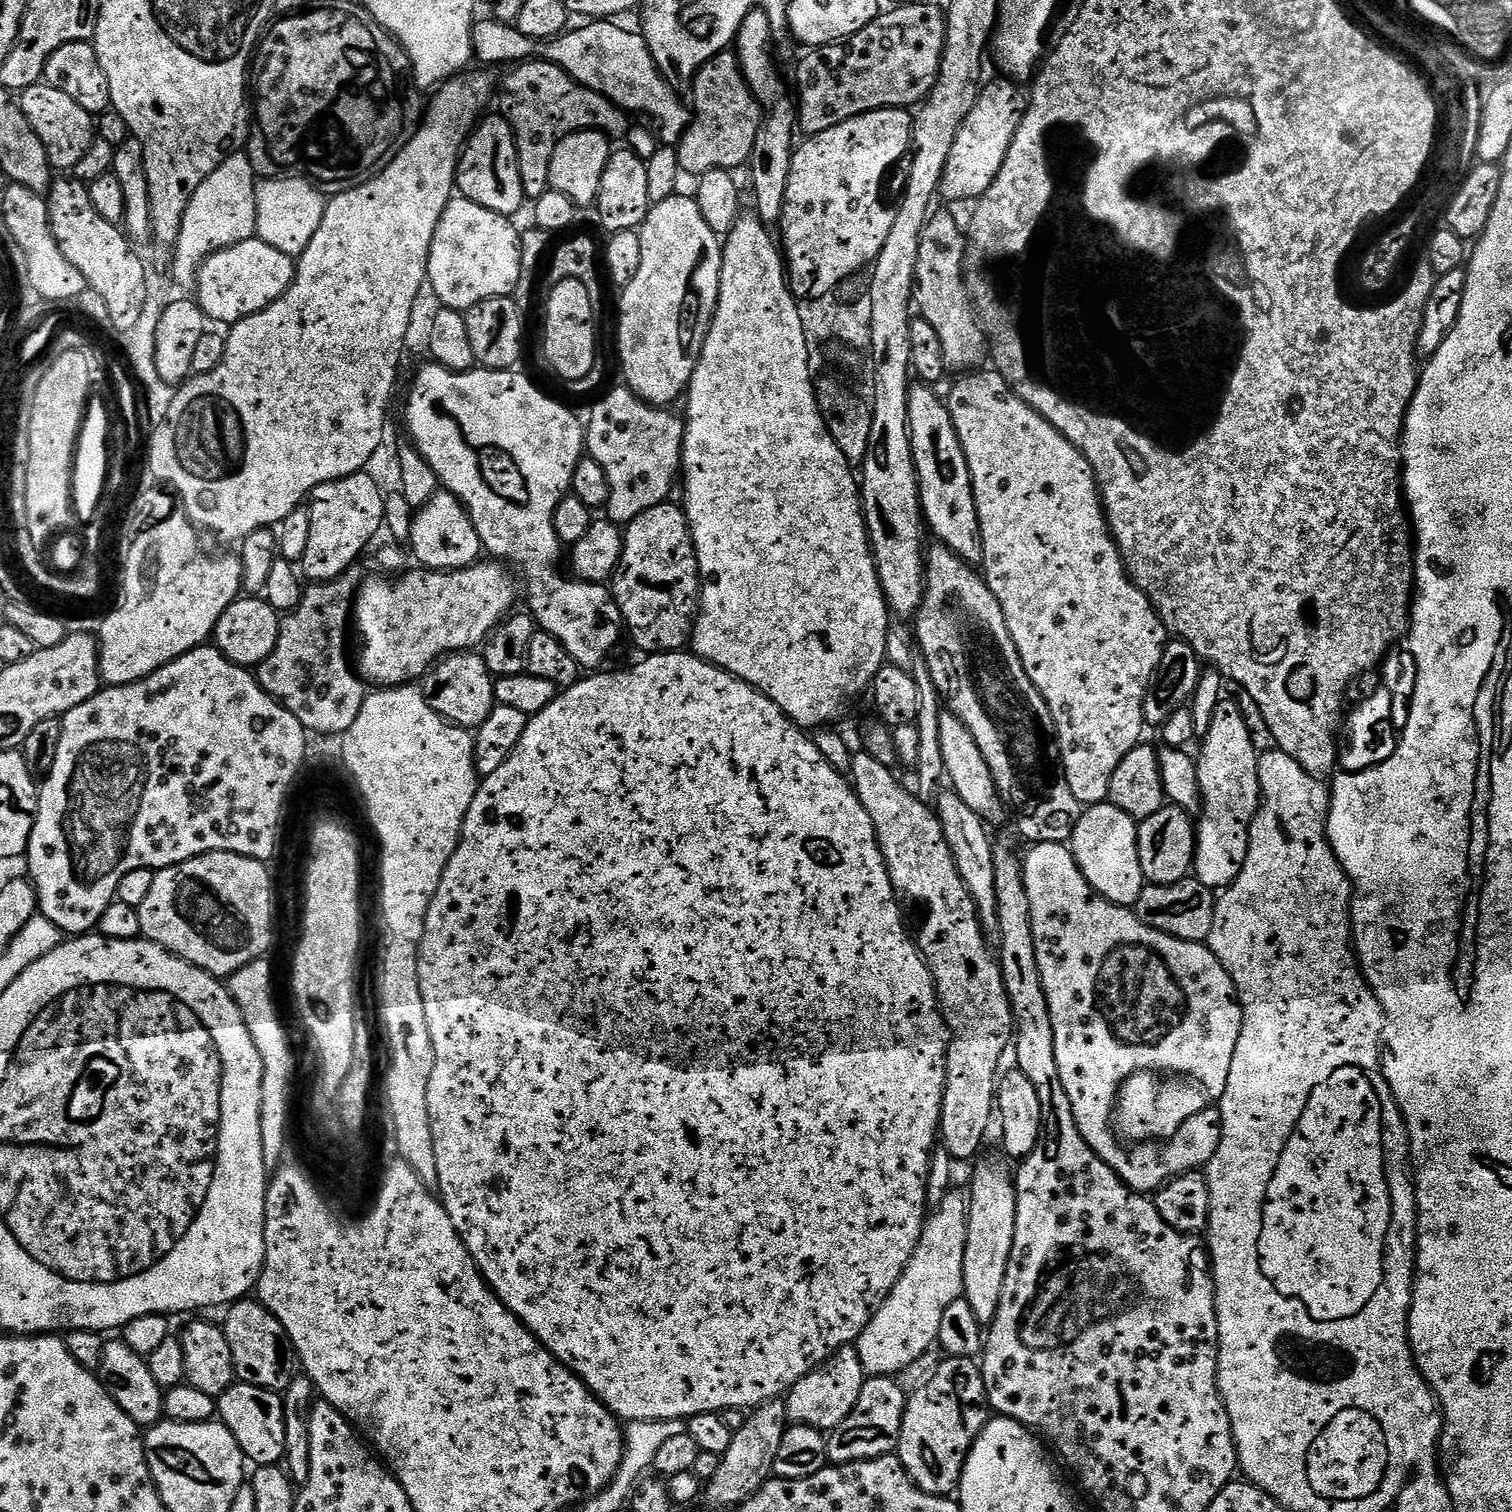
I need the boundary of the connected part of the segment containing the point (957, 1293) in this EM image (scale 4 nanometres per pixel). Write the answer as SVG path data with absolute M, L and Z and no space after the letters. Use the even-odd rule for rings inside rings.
M949 1190L946 1198L942 1198L940 1205L925 1219L918 1246L894 1290L890 1290L854 1345L869 1377L895 1377L915 1360L933 1351L938 1341L938 1325L942 1323L942 1314L946 1314L950 1302L964 1295L962 1262L966 1254L967 1229L965 1193Z

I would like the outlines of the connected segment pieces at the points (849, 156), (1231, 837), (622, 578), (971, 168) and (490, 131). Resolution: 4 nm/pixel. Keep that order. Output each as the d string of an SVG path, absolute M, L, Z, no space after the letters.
M902 108L867 112L830 130L822 130L822 134L807 137L803 141L805 144L793 151L790 182L786 186L786 202L782 206L778 231L788 287L797 301L830 294L830 290L837 288L846 278L863 273L878 258L882 246L886 246L897 205L880 201L880 183L903 156L905 159L909 155L913 119L913 113Z
M1228 698L1221 699L1220 704L1213 712L1213 720L1210 722L1210 730L1205 734L1200 744L1200 756L1196 760L1198 786L1203 800L1203 807L1198 815L1198 823L1196 829L1196 858L1194 861L1194 876L1195 879L1202 882L1202 886L1213 890L1223 890L1229 888L1230 885L1238 878L1238 874L1242 874L1242 866L1246 862L1246 854L1250 846L1250 826L1256 817L1256 811L1260 809L1260 779L1258 778L1258 748L1252 745L1252 732L1248 729L1248 724L1244 721L1244 716L1240 713L1240 708L1234 701Z
M672 503L638 514L623 529L622 558L610 581L627 635L632 635L644 654L681 651L692 639L692 625L700 607L702 577L688 515L679 503Z
M985 87L980 93L976 109L968 115L966 122L958 130L958 138L954 138L954 148L950 150L950 158L940 182L940 196L948 200L979 201L986 195L994 178L998 178L998 170L1006 162L1006 154L1010 144L1014 142L1014 134L1020 129L1021 113L1010 101L994 89Z
M485 115L468 137L460 154L460 165L456 167L456 188L463 199L473 200L478 206L486 206L486 210L512 218L526 204L518 170L516 134L503 115L495 115Z

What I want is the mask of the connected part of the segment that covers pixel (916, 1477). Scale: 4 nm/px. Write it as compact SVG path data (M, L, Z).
M957 1356L941 1359L938 1370L934 1370L934 1376L917 1392L911 1393L904 1405L898 1455L904 1463L908 1477L926 1494L951 1497L959 1489L960 1475L968 1451L972 1449L972 1443L978 1438L981 1430L988 1425L989 1419L988 1395L979 1363L975 1359L967 1360Z

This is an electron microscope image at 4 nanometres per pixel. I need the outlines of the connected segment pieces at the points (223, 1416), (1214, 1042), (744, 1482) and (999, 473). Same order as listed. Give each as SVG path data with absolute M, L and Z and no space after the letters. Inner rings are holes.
M232 1384L218 1398L218 1420L234 1434L238 1446L256 1466L276 1466L285 1459L286 1422L283 1418L284 1401L277 1393L258 1386Z
M1042 842L1041 844L1032 844L1029 849L1028 853L1026 851L1023 853L1022 863L1024 865L1024 885L1026 886L1026 895L1030 898L1030 918L1032 919L1032 925L1034 926L1034 950L1038 954L1038 970L1042 974L1042 986L1046 990L1046 1002L1050 1002L1050 1022L1054 1022L1054 1054L1056 1055L1056 1061L1058 1062L1058 1074L1062 1074L1062 1086L1066 1090L1067 1097L1070 1100L1070 1106L1072 1113L1074 1114L1076 1125L1082 1134L1083 1140L1087 1142L1087 1144L1090 1145L1090 1147L1094 1149L1094 1151L1096 1151L1112 1169L1114 1169L1117 1176L1119 1176L1120 1179L1132 1189L1132 1191L1139 1192L1141 1194L1155 1193L1157 1190L1163 1188L1173 1176L1183 1176L1188 1172L1199 1171L1200 1169L1207 1167L1210 1158L1212 1158L1218 1150L1218 1143L1221 1141L1221 1118L1219 1109L1212 1108L1212 1110L1202 1111L1206 1106L1206 1098L1198 1087L1188 1084L1182 1080L1168 1080L1160 1083L1159 1078L1162 1075L1172 1076L1176 1072L1185 1072L1186 1075L1193 1076L1193 1078L1196 1079L1206 1091L1208 1091L1208 1096L1212 1099L1212 1102L1220 1101L1222 1094L1226 1090L1226 1078L1230 1078L1230 1062L1234 1058L1234 1046L1238 1046L1238 1034L1242 1030L1242 1018L1244 1017L1244 1012L1240 1009L1240 1002L1236 999L1236 987L1230 978L1230 974L1226 974L1226 970L1222 966L1222 962L1218 962L1218 958L1210 951L1207 943L1197 942L1194 940L1179 940L1170 934L1154 930L1150 926L1143 924L1143 922L1136 917L1135 911L1133 911L1131 907L1112 904L1107 898L1097 894L1090 886L1090 882L1086 882L1086 878L1082 874L1082 870L1078 866L1078 862L1072 857L1072 849L1067 843L1055 844L1054 842ZM1116 1090L1120 1090L1118 1094L1118 1102L1116 1104L1116 1126L1119 1132L1126 1139L1134 1142L1144 1142L1146 1140L1166 1140L1173 1137L1172 1140L1160 1145L1154 1142L1140 1144L1130 1151L1127 1151L1122 1145L1120 1145L1119 1142L1116 1141L1115 1134L1112 1133L1112 1103L1116 1100Z
M780 1398L767 1400L747 1413L745 1424L732 1433L729 1449L721 1455L714 1478L707 1481L703 1489L703 1499L708 1499L710 1507L734 1510L769 1480L774 1473L774 1458L778 1458L778 1446L782 1446L782 1438L789 1426L788 1406Z
M976 370L971 374L961 375L952 393L947 393L946 403L950 410L950 418L954 422L954 430L958 430L958 438L962 442L962 450L966 454L966 462L970 466L970 478L974 490L974 502L980 519L982 530L982 546L984 547L984 563L982 575L987 580L994 598L1002 606L1002 614L1006 618L1006 626L1010 630L1010 638L1014 638L1014 646L1022 658L1022 666L1034 682L1034 686L1042 694L1052 715L1059 718L1058 739L1060 754L1064 761L1066 782L1073 792L1074 798L1082 806L1102 804L1108 800L1108 791L1114 770L1118 770L1118 762L1130 754L1130 750L1141 743L1140 736L1146 731L1144 722L1144 697L1148 695L1164 646L1170 639L1170 633L1160 620L1160 615L1152 608L1146 594L1136 585L1124 570L1124 560L1108 528L1108 518L1104 514L1104 505L1100 498L1100 489L1096 476L1088 459L1077 450L1062 433L1046 418L1042 418L1022 398L1018 398L1003 376L995 370Z

